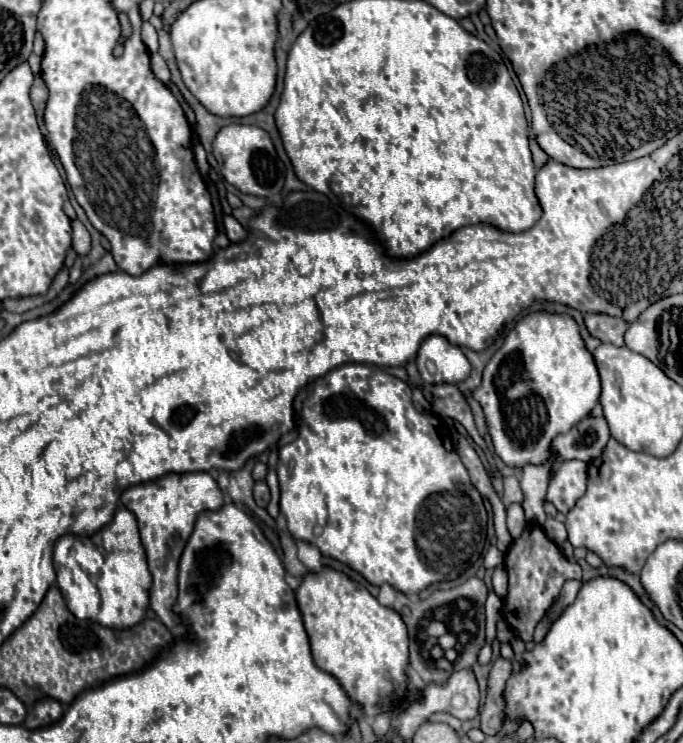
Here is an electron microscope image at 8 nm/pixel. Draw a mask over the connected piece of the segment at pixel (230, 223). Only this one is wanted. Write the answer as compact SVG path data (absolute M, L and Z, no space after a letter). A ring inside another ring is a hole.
M224 217L224 227L226 227L226 235L228 235L228 239L230 239L232 243L244 241L246 231L244 231L244 227L242 227L234 217Z

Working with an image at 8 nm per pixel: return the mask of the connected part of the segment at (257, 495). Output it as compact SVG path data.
M256 481L256 485L254 485L254 499L256 499L256 503L260 507L268 507L268 503L270 503L270 489L268 489L268 485L264 481Z

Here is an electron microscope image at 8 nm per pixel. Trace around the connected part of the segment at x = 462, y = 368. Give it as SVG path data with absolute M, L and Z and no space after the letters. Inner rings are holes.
M428 335L422 341L416 365L426 383L458 383L464 381L470 371L462 349L442 335Z

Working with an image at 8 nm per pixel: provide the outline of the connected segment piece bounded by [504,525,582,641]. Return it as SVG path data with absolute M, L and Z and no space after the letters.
M528 525L522 535L510 545L506 553L506 571L508 571L508 595L504 599L504 617L518 637L524 641L532 639L536 623L544 617L548 607L558 597L566 579L580 579L582 569L570 567L570 561L562 557L560 549L546 537L540 525Z

